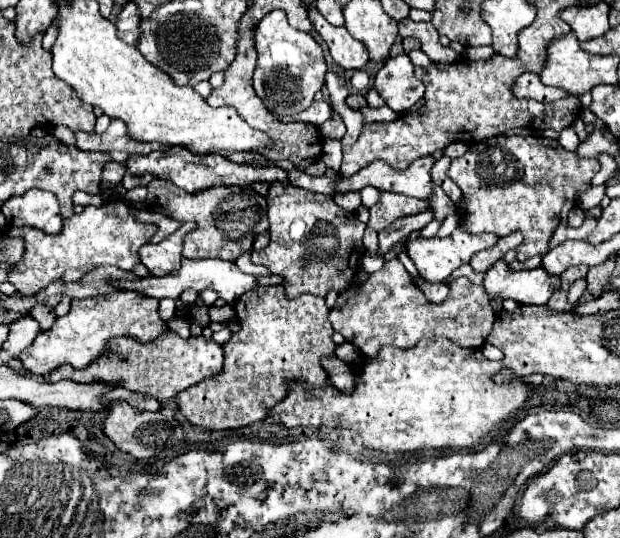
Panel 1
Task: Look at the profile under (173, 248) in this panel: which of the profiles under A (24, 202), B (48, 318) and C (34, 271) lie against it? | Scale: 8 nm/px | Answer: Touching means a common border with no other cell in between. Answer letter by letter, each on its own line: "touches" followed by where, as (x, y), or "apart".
A: apart
B: apart
C: touches (138, 250)

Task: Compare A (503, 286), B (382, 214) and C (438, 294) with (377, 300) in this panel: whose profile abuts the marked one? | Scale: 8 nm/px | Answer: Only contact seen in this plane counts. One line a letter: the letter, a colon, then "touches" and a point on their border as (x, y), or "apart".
A: touches (486, 292)
B: apart
C: touches (428, 298)

